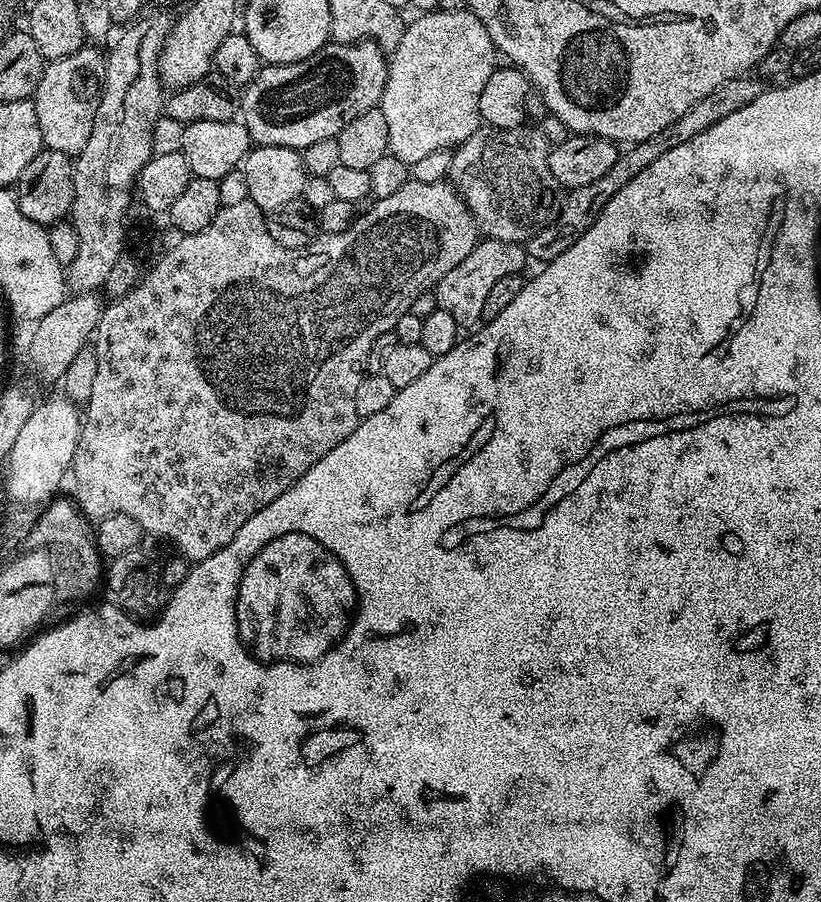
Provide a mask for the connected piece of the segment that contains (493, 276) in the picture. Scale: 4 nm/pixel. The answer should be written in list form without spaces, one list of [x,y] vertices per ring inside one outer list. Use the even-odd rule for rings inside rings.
[[[481,239],[474,246],[474,250],[470,250],[470,254],[466,254],[466,258],[462,258],[462,262],[454,266],[454,270],[450,270],[450,274],[446,274],[436,283],[435,303],[442,310],[446,310],[446,314],[451,314],[461,329],[471,329],[481,323],[486,306],[486,294],[490,294],[490,289],[502,278],[523,273],[524,263],[529,263],[529,260],[524,244]]]

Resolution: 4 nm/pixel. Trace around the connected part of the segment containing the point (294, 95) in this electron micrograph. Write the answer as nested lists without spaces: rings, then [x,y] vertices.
[[[355,40],[352,44],[329,42],[310,58],[302,58],[302,62],[289,64],[264,64],[260,72],[249,84],[243,85],[239,97],[239,115],[246,126],[248,135],[257,145],[286,146],[302,150],[314,142],[322,142],[322,138],[336,138],[336,135],[358,118],[358,114],[366,114],[366,110],[379,105],[386,78],[388,77],[388,60],[385,49],[372,40]]]

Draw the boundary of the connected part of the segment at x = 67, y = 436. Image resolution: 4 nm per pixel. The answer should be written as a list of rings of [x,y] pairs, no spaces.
[[[57,394],[45,404],[37,403],[33,407],[26,426],[18,430],[18,439],[14,441],[14,450],[6,457],[8,476],[2,483],[10,486],[13,498],[21,505],[48,502],[57,495],[60,483],[69,475],[74,450],[78,446],[82,412],[72,400]]]

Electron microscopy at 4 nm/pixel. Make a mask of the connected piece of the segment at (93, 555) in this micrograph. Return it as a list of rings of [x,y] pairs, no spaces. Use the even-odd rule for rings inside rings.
[[[53,499],[43,505],[44,513],[37,518],[36,525],[32,528],[32,536],[36,540],[49,540],[46,551],[52,557],[56,569],[54,586],[57,597],[61,601],[84,600],[102,584],[100,547],[96,544],[93,521],[85,516],[71,499],[60,499]]]

